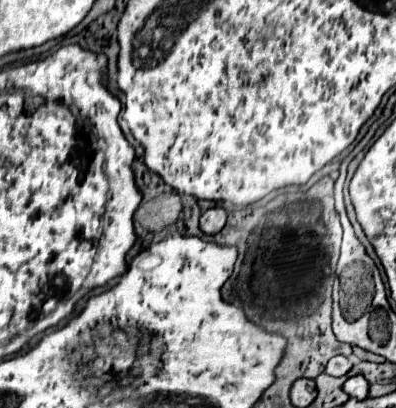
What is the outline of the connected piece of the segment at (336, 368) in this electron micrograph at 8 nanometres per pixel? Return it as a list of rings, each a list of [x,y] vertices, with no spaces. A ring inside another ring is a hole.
[[[337,355],[337,357],[333,357],[333,359],[327,363],[325,373],[331,375],[331,377],[341,377],[341,375],[347,375],[347,373],[351,371],[351,367],[353,367],[353,363],[351,363],[347,357]]]

